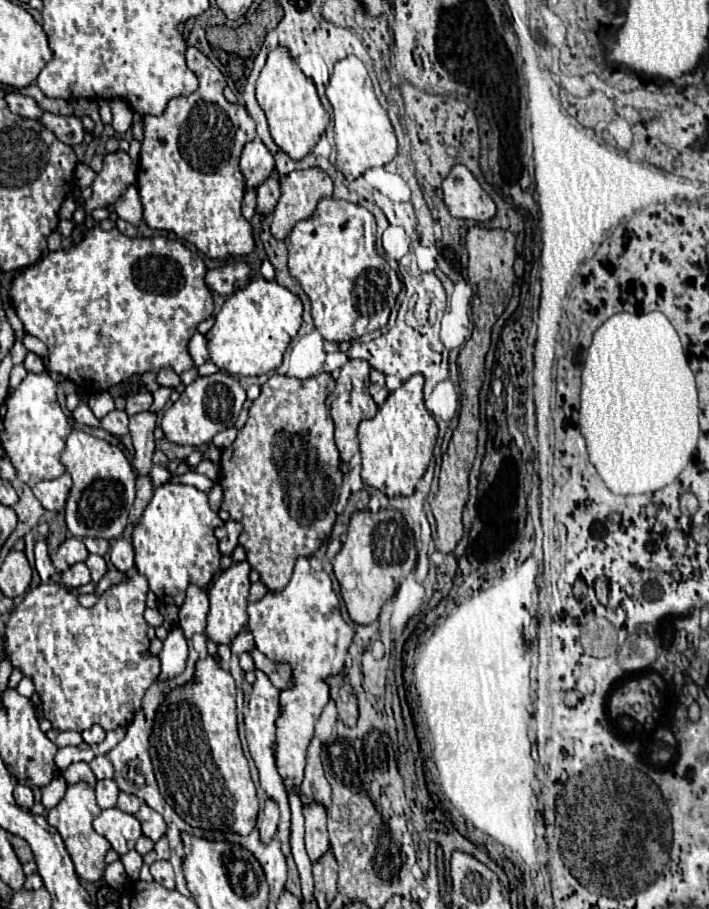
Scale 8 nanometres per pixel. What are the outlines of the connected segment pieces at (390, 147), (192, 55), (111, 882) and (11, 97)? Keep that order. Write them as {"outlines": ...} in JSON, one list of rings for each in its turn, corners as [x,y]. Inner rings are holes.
{"outlines":[[[[348,56],[344,60],[338,60],[334,64],[334,72],[330,74],[330,82],[326,84],[326,96],[332,104],[334,112],[334,134],[336,134],[336,146],[338,146],[338,168],[346,176],[346,180],[354,180],[364,170],[384,166],[388,164],[398,150],[394,128],[388,120],[386,110],[380,106],[368,70],[364,64]]],[[[188,46],[186,64],[198,76],[200,86],[190,96],[180,96],[168,102],[162,116],[144,116],[144,140],[138,162],[138,192],[144,206],[144,222],[154,230],[174,232],[178,238],[194,244],[200,252],[214,260],[228,260],[246,256],[254,250],[254,236],[250,222],[242,216],[240,204],[246,192],[242,172],[238,168],[240,152],[246,142],[254,140],[256,124],[246,106],[230,104],[222,90],[226,86],[224,74],[198,48]]],[[[116,860],[116,862],[112,862],[112,864],[106,866],[104,880],[106,880],[108,886],[112,886],[112,888],[116,888],[116,890],[126,884],[126,872],[124,872],[124,866],[122,866],[120,860]]],[[[6,92],[4,100],[10,106],[10,110],[14,110],[14,114],[22,114],[26,118],[40,118],[42,116],[42,110],[34,102],[34,98],[28,98],[28,96],[22,96],[16,92]]]]}

